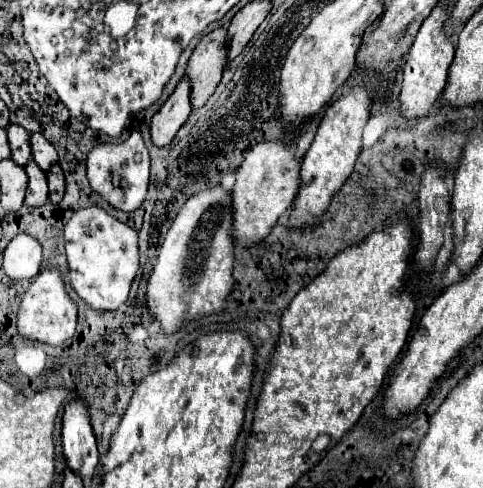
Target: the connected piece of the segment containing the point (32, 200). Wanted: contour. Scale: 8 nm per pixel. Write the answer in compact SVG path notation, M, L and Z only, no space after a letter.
M30 161L26 165L26 173L30 177L28 183L28 191L26 191L26 205L28 207L40 207L48 201L48 183L46 183L46 173L34 163Z

